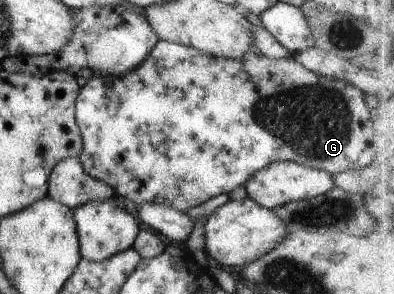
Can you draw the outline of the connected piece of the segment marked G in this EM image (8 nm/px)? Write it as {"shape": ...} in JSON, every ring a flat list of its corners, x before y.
{"shape":[[160,39,140,66,124,73,124,76,113,77,110,86,108,86,108,80,110,80,109,76,92,77,79,90,74,110,83,140,83,149,77,157,92,178,108,184,111,189,114,189,116,196,128,198,138,206,144,203,156,203,187,213,190,208,202,204,218,194,229,195,231,190,242,186,249,176,275,162,292,161,304,165,306,168,326,171,333,175,347,170,364,168,375,161,376,130,373,127,371,100,359,88,343,80,312,72,294,60,292,56,271,59,250,52,240,59,223,59,206,55,192,47]]}

